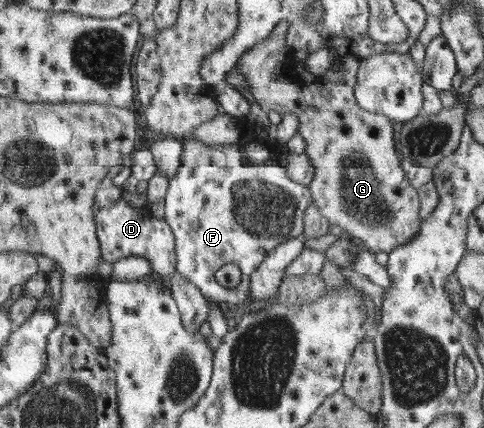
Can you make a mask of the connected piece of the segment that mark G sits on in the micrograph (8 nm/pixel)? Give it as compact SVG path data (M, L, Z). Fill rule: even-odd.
M283 22L270 34L270 37L259 43L237 63L237 71L247 77L248 89L259 105L268 111L294 113L299 119L301 135L307 142L306 152L316 168L316 175L311 182L314 203L319 211L327 217L331 224L341 226L343 231L355 238L363 240L372 252L384 251L390 254L395 248L413 241L421 231L420 195L402 169L402 161L397 157L395 149L395 131L391 118L379 113L371 113L361 108L355 100L357 86L357 69L359 60L342 57L334 67L323 77L310 85L293 81L293 77L278 72L280 59L296 56L295 49L287 43L287 31L290 24Z

